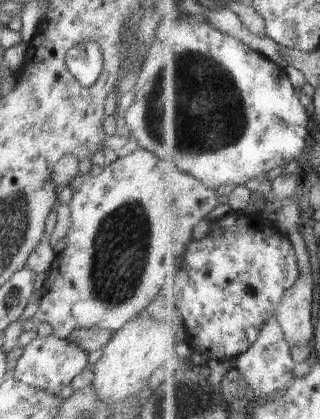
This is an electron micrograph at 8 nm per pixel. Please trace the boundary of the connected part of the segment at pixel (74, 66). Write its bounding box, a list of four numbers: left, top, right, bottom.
[65,39,104,86]

